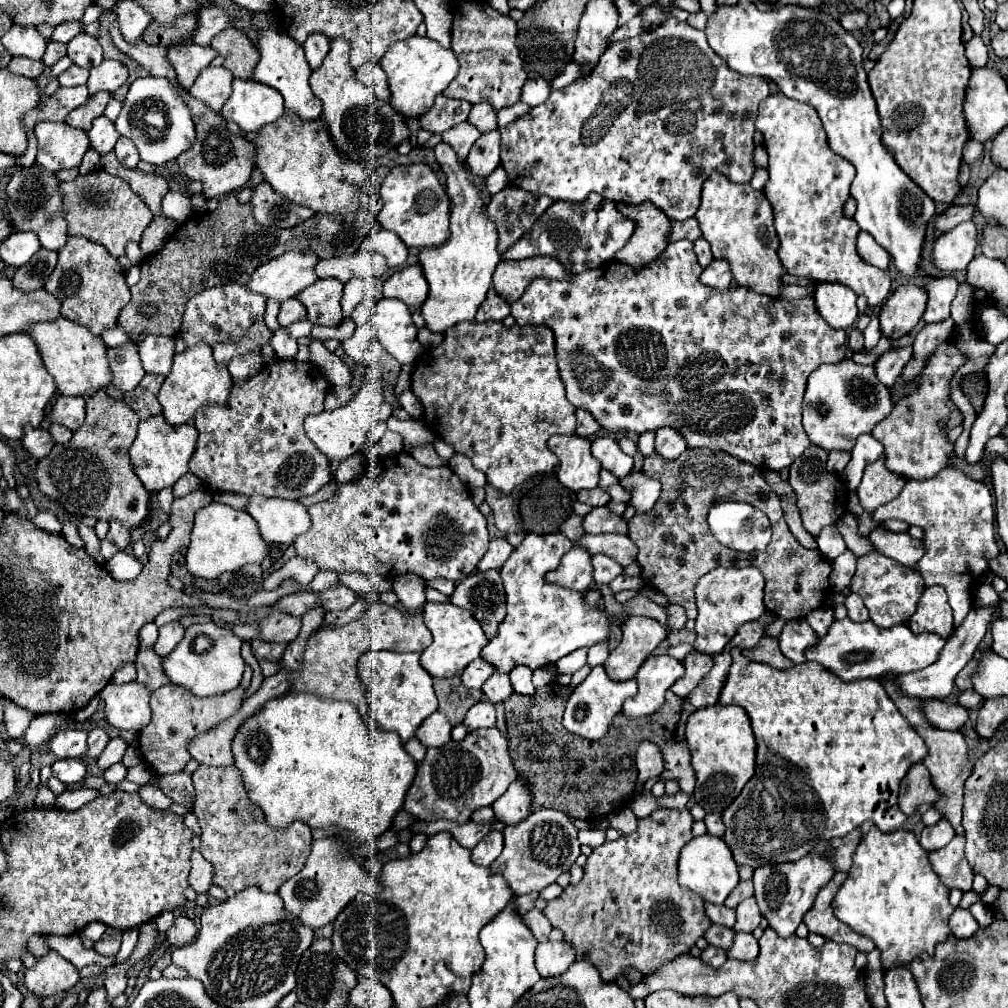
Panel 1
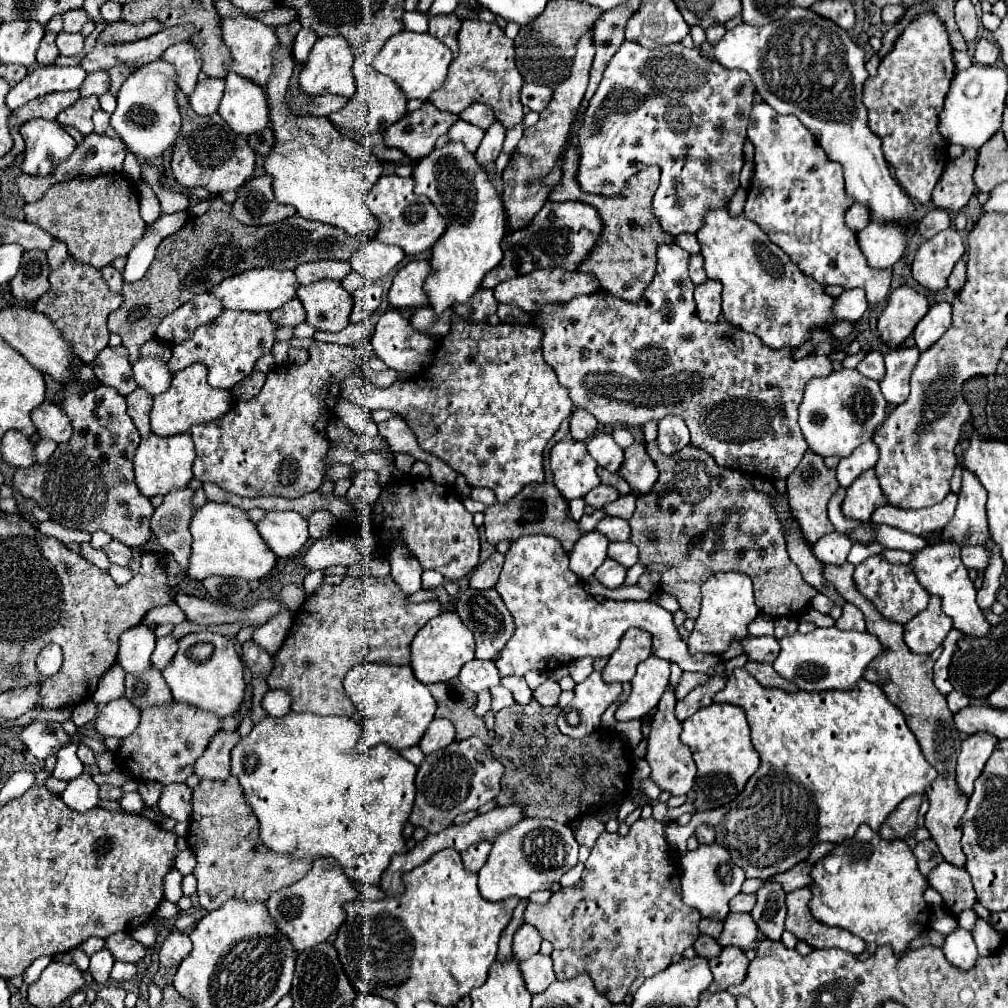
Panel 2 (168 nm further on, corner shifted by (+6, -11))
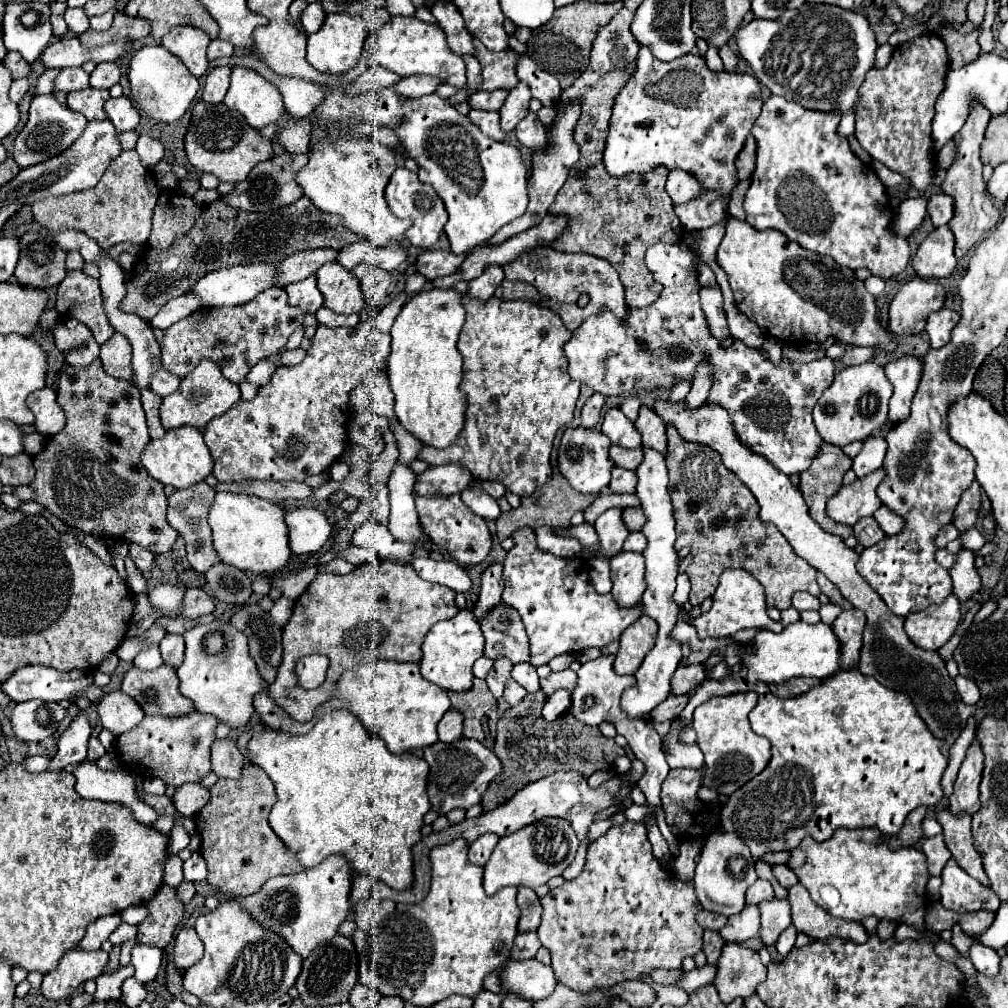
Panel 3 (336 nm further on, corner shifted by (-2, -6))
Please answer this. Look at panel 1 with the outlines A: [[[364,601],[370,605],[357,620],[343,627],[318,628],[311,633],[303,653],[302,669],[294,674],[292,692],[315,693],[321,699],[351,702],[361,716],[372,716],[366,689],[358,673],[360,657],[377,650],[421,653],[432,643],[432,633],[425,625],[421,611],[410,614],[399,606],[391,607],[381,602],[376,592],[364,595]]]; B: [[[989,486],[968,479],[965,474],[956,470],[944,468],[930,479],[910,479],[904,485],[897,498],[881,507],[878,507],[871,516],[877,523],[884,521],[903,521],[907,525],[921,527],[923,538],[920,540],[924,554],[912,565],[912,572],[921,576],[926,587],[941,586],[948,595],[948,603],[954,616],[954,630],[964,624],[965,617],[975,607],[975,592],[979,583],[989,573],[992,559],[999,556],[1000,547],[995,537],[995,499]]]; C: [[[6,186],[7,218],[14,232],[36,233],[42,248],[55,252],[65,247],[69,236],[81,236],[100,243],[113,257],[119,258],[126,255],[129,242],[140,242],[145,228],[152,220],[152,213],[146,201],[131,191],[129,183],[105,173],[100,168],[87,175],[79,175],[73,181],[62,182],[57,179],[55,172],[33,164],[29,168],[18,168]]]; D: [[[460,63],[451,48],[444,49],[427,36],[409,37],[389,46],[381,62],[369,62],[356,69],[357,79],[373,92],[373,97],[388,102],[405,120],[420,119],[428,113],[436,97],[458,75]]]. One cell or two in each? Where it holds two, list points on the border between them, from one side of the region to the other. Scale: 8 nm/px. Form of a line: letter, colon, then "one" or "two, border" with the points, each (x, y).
A: one
B: one
C: two, border (62, 182), (59, 186), (62, 195), (61, 204), (67, 223), (67, 232), (70, 235)
D: two, border (380, 62), (380, 67), (388, 84), (388, 101)

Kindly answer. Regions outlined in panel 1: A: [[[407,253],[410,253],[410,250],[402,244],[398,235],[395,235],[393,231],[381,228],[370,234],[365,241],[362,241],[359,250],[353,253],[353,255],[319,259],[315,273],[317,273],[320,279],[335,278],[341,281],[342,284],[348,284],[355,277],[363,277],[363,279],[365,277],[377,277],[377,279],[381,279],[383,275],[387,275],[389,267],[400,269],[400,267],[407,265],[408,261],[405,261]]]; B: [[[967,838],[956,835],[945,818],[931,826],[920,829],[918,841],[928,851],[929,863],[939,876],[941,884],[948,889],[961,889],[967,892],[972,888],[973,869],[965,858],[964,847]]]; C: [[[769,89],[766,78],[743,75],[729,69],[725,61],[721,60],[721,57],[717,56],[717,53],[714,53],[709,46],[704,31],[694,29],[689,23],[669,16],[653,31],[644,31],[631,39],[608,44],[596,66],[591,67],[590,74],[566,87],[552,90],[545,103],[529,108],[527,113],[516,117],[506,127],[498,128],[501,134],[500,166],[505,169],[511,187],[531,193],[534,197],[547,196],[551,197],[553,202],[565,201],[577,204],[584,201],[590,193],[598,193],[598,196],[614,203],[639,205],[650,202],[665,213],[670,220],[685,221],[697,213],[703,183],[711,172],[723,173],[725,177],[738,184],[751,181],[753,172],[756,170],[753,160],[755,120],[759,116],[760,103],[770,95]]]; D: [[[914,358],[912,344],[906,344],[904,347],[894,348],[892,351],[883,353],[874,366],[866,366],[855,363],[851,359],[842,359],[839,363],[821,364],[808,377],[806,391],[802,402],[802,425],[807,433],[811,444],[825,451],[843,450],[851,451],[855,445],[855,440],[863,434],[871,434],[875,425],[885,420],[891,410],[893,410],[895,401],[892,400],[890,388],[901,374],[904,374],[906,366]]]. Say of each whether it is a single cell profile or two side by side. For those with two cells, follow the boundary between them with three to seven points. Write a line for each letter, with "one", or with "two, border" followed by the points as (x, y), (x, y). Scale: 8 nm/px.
A: two, border (359, 250), (378, 252), (387, 261), (388, 267)
B: two, border (956, 835), (941, 848), (928, 851)
C: one
D: two, border (874, 366), (874, 373), (877, 378), (889, 388)

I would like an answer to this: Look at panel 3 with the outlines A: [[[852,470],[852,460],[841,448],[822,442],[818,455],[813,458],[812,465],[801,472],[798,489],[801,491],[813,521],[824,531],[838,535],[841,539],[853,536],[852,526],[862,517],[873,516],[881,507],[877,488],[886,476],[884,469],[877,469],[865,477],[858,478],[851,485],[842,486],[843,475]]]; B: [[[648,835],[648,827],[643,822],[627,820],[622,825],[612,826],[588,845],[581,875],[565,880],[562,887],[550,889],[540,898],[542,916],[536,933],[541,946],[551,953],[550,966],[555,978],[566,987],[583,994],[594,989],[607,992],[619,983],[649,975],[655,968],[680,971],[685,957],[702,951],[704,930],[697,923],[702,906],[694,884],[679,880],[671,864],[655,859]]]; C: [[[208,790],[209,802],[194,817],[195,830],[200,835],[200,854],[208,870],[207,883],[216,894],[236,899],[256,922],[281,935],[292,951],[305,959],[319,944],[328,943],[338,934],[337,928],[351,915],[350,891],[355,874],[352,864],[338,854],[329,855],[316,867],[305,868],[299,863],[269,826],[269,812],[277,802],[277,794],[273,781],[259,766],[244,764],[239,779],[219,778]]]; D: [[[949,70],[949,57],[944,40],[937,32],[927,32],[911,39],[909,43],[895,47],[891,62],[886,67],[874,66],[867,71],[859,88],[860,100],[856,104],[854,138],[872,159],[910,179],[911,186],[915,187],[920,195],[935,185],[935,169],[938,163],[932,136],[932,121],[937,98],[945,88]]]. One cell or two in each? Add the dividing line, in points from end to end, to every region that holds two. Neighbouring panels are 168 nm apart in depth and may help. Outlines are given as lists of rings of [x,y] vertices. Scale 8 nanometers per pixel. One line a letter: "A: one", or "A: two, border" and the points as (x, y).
A: two, border (842, 486), (827, 501), (825, 510), (837, 522), (851, 526)
B: one
C: two, border (306, 870), (290, 875), (280, 874), (273, 876), (253, 894), (238, 895), (235, 898)
D: one

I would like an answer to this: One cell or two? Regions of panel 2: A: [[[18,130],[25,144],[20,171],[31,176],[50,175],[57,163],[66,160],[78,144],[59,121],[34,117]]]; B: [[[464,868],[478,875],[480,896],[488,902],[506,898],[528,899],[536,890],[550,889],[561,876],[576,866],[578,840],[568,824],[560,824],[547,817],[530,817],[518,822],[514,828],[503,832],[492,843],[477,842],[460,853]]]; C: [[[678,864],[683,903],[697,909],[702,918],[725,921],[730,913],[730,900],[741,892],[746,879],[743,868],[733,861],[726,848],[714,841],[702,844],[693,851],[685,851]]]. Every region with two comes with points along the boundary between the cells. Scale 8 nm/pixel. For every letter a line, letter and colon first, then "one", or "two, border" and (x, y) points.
A: one
B: two, border (492, 843), (486, 860), (475, 872)
C: one

